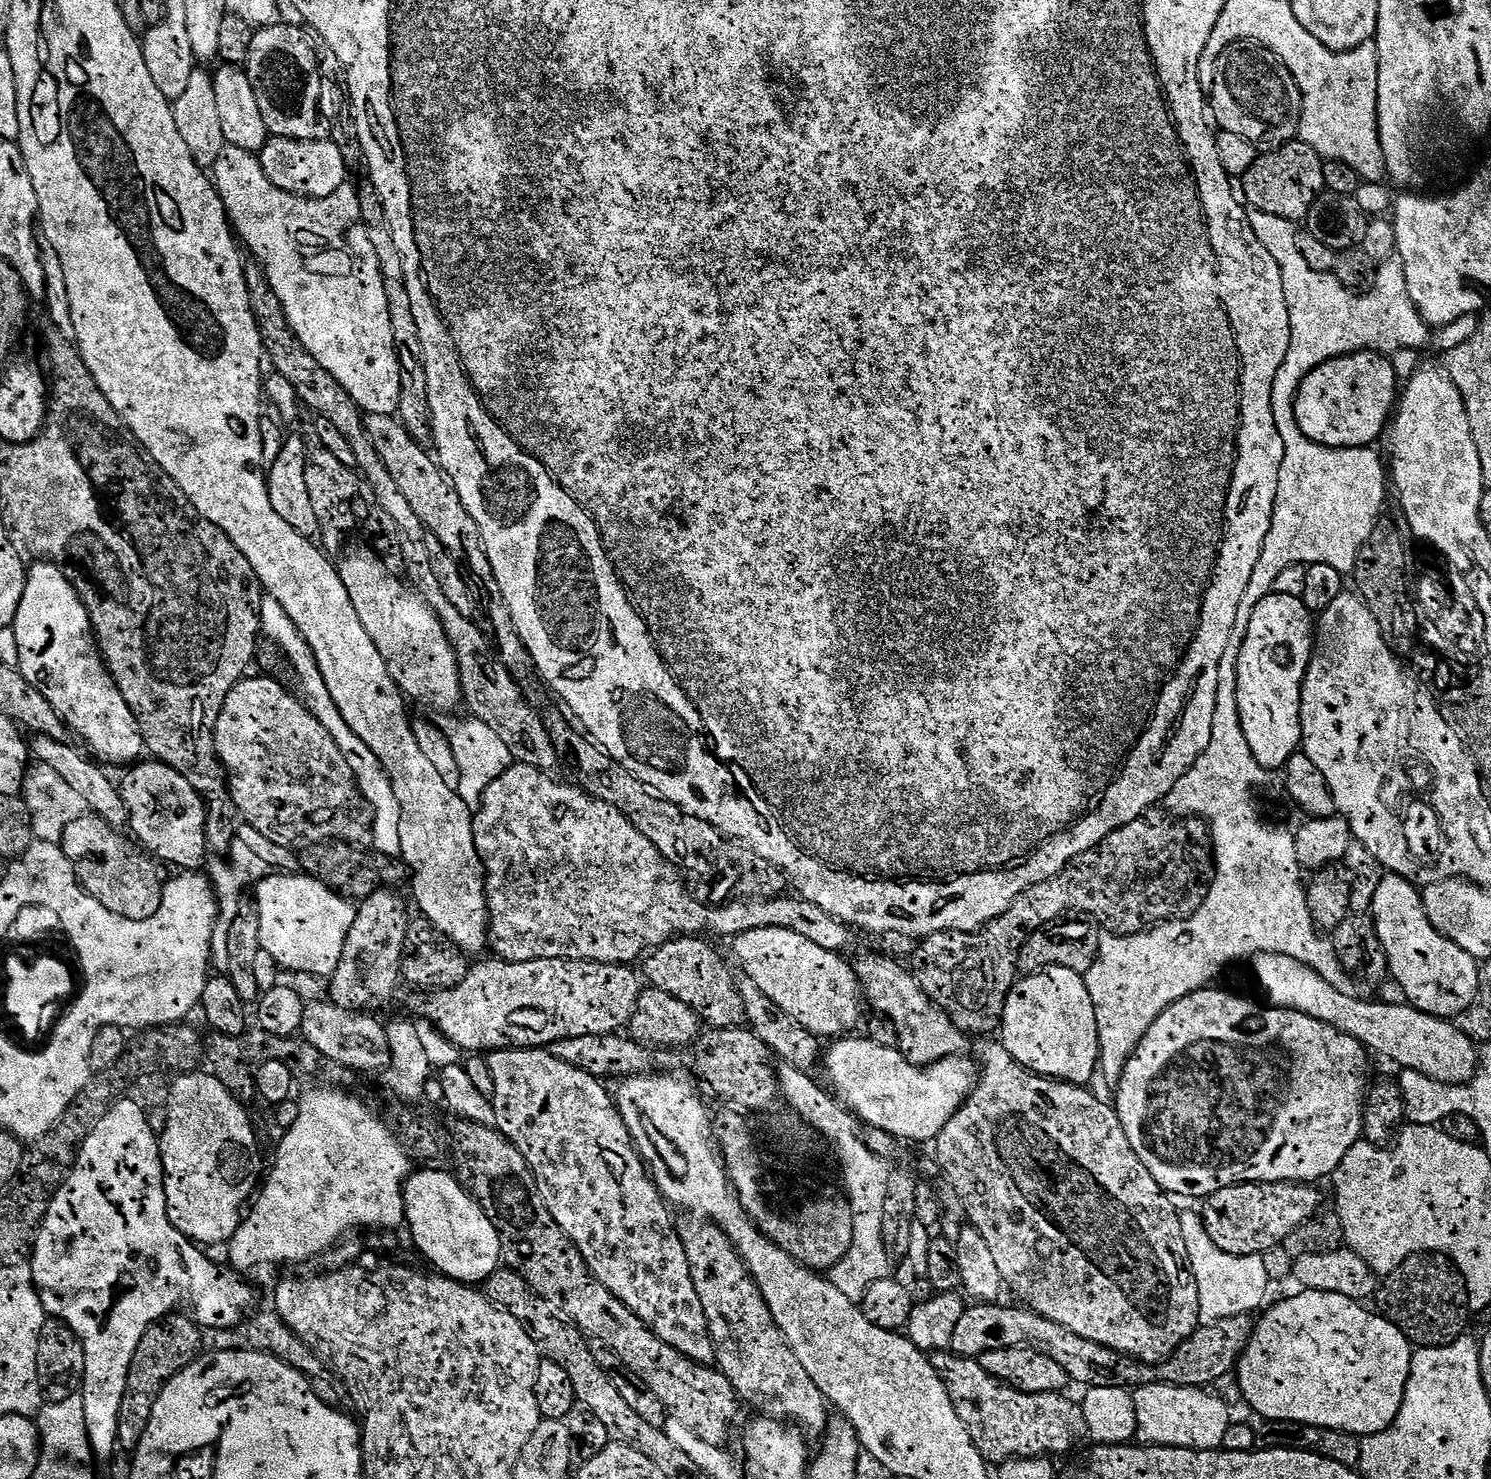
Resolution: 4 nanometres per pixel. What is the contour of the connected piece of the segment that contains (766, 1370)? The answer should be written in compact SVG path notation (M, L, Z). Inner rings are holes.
M697 1219L681 1223L679 1229L690 1262L690 1278L694 1278L694 1290L698 1290L702 1310L706 1310L716 1351L715 1367L732 1383L736 1395L745 1401L753 1400L765 1417L791 1422L809 1437L823 1437L830 1419L829 1401L814 1386L810 1374L802 1370L802 1362L798 1362L774 1322L759 1286L749 1277L748 1267L733 1248L732 1240L711 1220Z

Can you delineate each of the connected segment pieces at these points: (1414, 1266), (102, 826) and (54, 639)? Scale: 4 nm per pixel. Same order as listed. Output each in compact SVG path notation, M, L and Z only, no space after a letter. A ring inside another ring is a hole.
M1415 1252L1398 1270L1383 1277L1378 1291L1374 1297L1375 1307L1379 1315L1385 1316L1414 1346L1433 1348L1454 1342L1459 1336L1465 1335L1470 1317L1468 1306L1468 1287L1464 1281L1464 1275L1458 1270L1458 1266L1452 1261L1452 1257L1442 1252Z
M86 814L66 828L62 847L72 863L72 875L79 880L85 892L98 898L98 902L114 914L131 920L145 920L162 906L165 881L160 880L160 872L155 868L157 865L124 834L112 828L110 822L101 816Z
M36 562L31 566L28 577L22 580L24 593L14 625L20 672L54 706L69 729L88 743L87 751L97 761L123 766L139 761L146 749L138 722L104 665L90 614L80 595L58 565Z

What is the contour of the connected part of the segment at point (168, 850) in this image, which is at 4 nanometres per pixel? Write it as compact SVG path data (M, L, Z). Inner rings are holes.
M159 762L144 763L129 767L124 781L121 779L118 784L122 802L126 802L131 835L157 861L165 860L176 870L199 869L199 864L205 863L204 855L210 852L204 833L208 821L204 799L194 790L194 786L190 786L190 782L186 782L186 778L182 778L182 774L178 774L178 770Z

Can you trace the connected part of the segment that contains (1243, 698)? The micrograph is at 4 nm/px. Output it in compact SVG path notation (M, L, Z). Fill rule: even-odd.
M1278 594L1262 598L1250 618L1242 650L1238 654L1238 714L1242 734L1250 742L1250 750L1260 763L1261 769L1283 769L1288 759L1301 747L1300 738L1300 695L1304 685L1304 672L1312 660L1314 643L1314 616L1299 596Z

